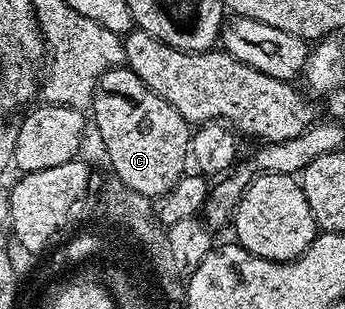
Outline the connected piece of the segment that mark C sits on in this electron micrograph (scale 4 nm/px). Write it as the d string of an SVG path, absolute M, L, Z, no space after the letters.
M126 65L115 67L98 79L95 85L95 97L91 100L89 111L93 116L94 130L96 127L100 137L103 138L103 147L107 150L108 161L111 162L110 170L129 189L150 197L165 195L177 185L188 170L192 124L187 123L185 117L181 117L181 113L177 113L177 109L169 105L169 101L153 93L153 89L149 89L145 81L141 81L141 77L137 77L137 73L133 73L130 67Z

